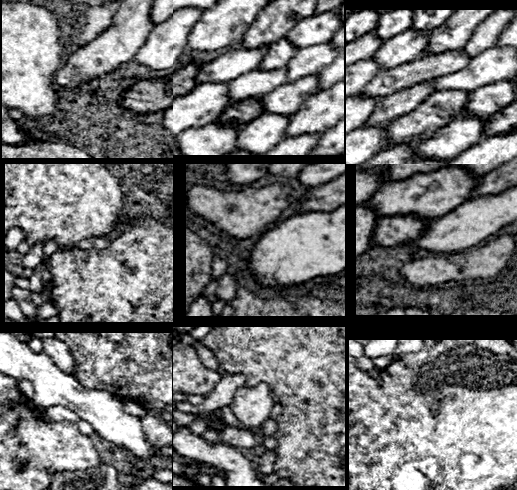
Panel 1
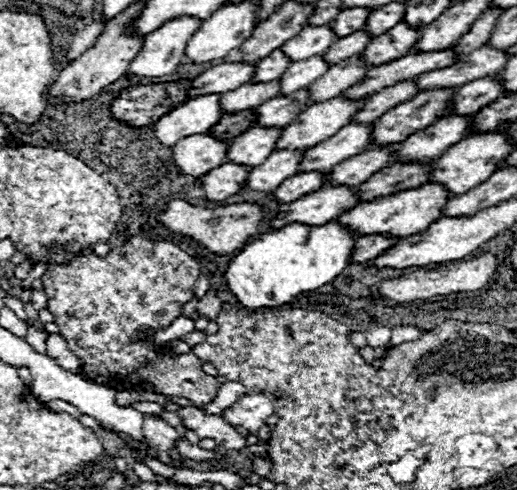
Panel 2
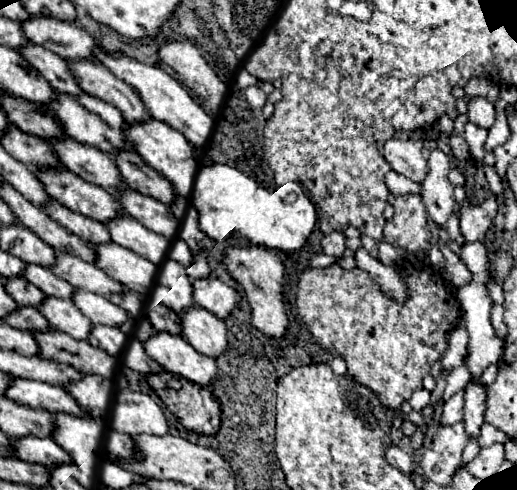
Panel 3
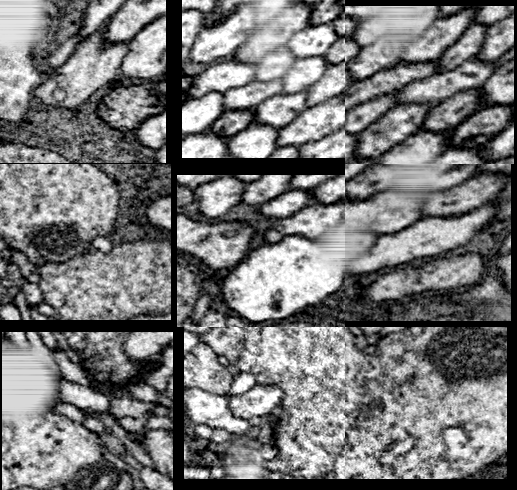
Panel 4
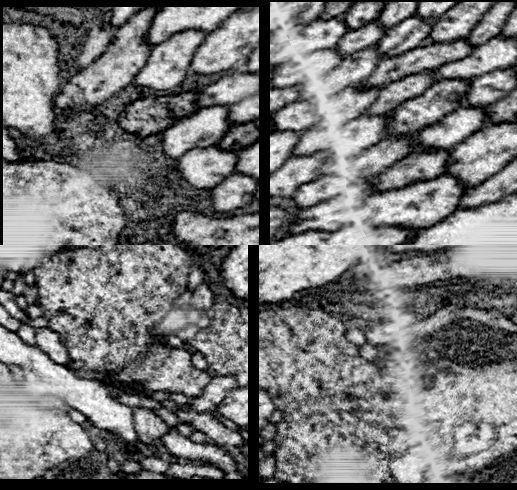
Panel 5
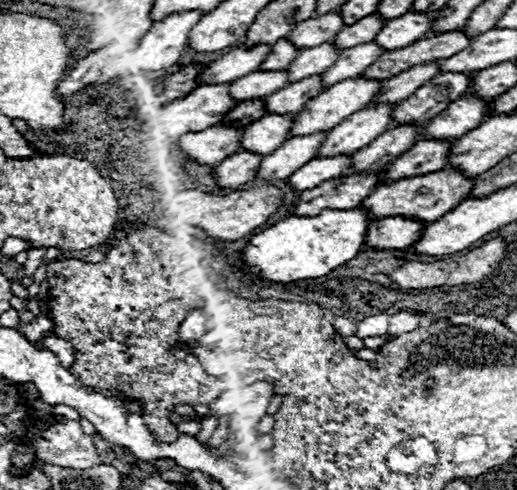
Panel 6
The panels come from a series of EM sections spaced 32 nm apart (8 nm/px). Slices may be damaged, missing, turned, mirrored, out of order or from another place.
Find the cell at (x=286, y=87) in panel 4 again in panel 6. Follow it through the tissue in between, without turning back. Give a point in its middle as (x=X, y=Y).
(x=309, y=64)

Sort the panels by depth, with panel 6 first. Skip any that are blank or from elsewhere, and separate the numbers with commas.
6, 1, 5, 2, 3, 4

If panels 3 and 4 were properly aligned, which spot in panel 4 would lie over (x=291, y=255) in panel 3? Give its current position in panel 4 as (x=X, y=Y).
(x=223, y=278)

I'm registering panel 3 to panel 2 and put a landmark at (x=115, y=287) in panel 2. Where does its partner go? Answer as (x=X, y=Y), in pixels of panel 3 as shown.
(x=364, y=336)

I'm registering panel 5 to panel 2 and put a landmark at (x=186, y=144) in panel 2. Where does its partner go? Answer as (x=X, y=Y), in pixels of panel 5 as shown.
(x=190, y=157)

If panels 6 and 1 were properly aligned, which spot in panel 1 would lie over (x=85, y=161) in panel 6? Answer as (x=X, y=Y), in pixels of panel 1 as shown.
(x=84, y=149)

